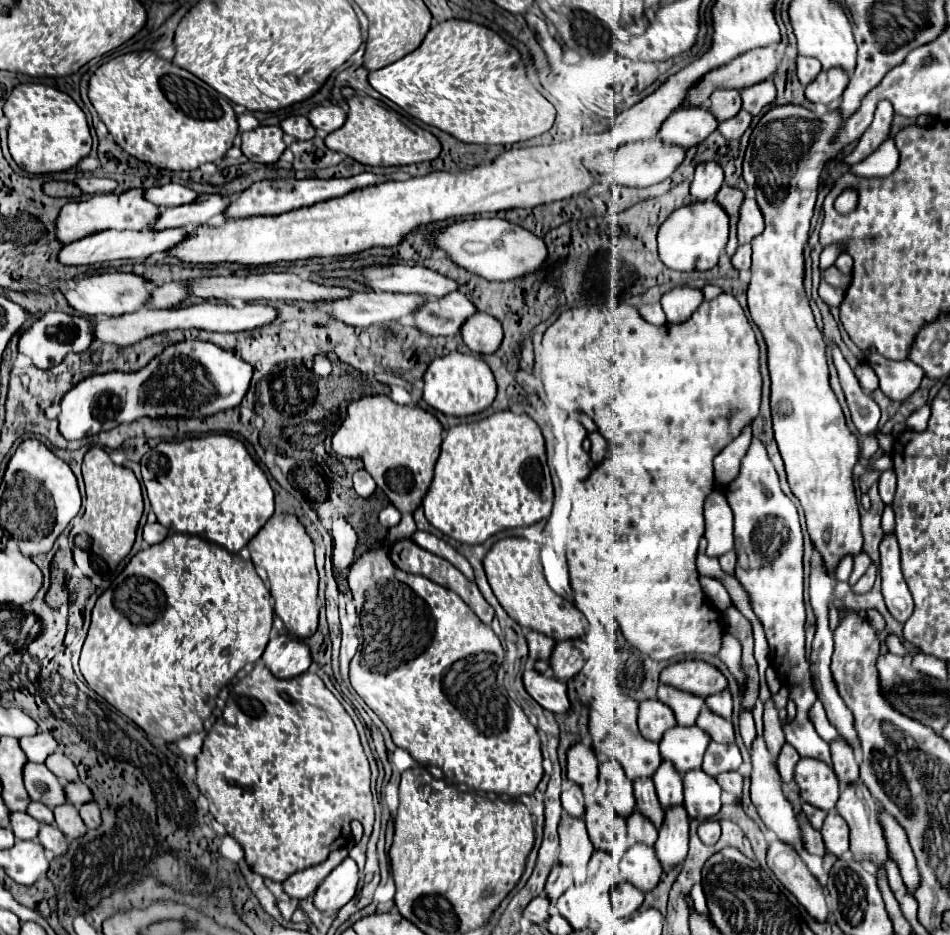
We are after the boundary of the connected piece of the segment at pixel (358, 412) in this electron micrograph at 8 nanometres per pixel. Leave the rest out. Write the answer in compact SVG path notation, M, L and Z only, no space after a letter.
M389 396L349 400L345 418L333 434L333 450L345 458L361 458L375 484L407 518L421 506L433 480L443 440L441 422L419 406L399 406Z

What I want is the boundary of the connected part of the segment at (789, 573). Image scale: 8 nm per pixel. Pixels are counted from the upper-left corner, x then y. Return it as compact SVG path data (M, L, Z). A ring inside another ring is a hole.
M751 438L751 444L741 460L737 478L725 486L725 496L735 516L735 576L749 592L753 610L765 628L769 662L775 668L781 684L789 686L791 700L795 700L797 704L795 720L783 724L785 738L799 752L801 758L815 758L831 766L829 744L819 738L811 720L807 718L807 710L815 702L817 694L813 690L809 662L805 658L803 534L799 528L797 508L783 494L779 486L779 476L771 460L767 458L767 450L759 438Z

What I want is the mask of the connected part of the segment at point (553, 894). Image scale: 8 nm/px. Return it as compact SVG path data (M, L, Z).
M555 864L553 870L551 870L551 874L549 874L549 882L547 882L547 886L545 886L545 894L547 894L549 902L555 904L557 898L559 898L571 884L573 884L573 876L571 876L569 868L565 868L565 866L561 866L561 864Z

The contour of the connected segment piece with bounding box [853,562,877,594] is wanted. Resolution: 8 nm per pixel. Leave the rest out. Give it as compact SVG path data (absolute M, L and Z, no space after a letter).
M871 562L871 566L867 568L867 572L865 572L865 574L859 578L859 582L853 586L853 592L855 592L855 594L867 594L867 592L873 588L875 578L877 578L877 564Z

